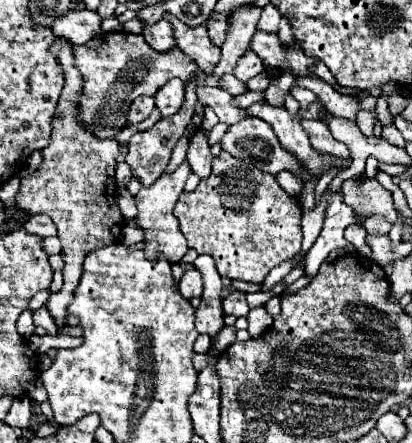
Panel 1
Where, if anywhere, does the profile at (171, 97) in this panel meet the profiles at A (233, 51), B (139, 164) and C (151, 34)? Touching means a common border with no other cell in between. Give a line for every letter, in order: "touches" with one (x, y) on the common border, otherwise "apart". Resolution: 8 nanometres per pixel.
A: apart
B: touches (181, 105)
C: apart

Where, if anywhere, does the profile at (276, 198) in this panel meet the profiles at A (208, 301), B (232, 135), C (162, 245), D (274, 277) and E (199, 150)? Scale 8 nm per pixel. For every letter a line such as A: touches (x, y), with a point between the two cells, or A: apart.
A: touches (213, 260)
B: touches (248, 162)
C: touches (179, 221)
D: touches (276, 266)
E: touches (211, 170)

